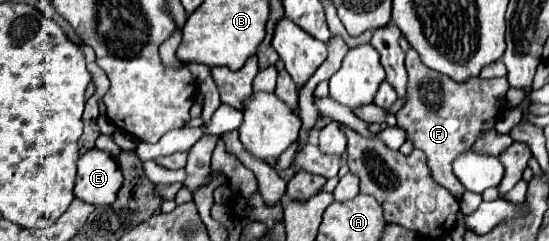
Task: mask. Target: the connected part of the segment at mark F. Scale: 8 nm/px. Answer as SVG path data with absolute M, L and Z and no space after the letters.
M406 51L406 71L408 71L408 97L404 107L396 113L396 125L406 131L406 139L412 141L414 149L426 153L426 165L432 179L448 189L456 199L462 197L464 187L452 175L452 159L460 151L468 151L480 137L482 129L492 129L498 121L498 99L504 99L508 93L508 81L502 79L470 79L468 83L452 83L446 75L440 75L424 63L420 63L416 51Z

